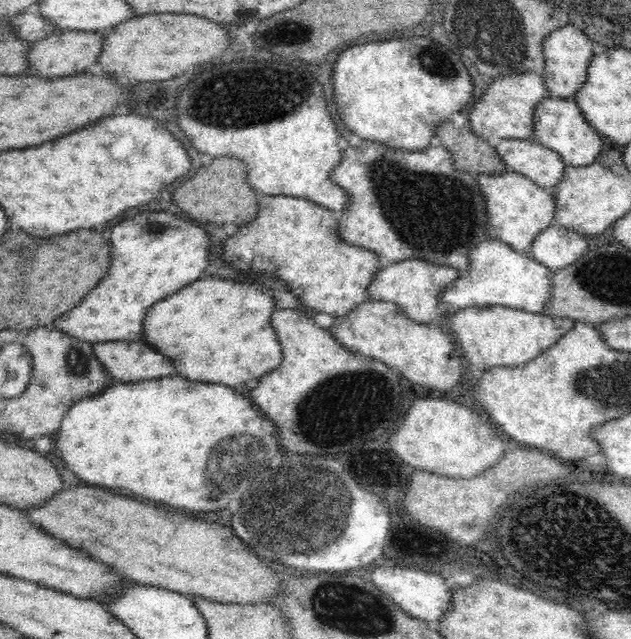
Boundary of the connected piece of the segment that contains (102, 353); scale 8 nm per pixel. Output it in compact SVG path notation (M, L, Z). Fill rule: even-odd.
M113 341L93 344L99 360L105 364L108 374L119 382L157 380L173 377L175 366L167 356L155 352L143 341Z

